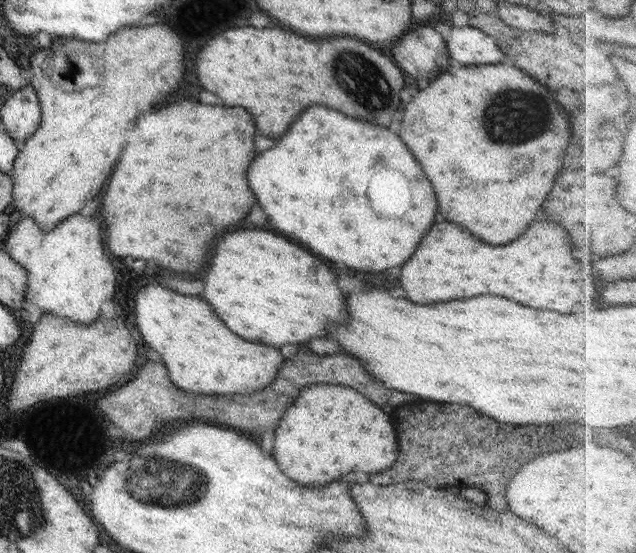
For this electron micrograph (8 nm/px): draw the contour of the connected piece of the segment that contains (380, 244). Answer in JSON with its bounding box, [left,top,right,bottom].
[248,106,438,272]

